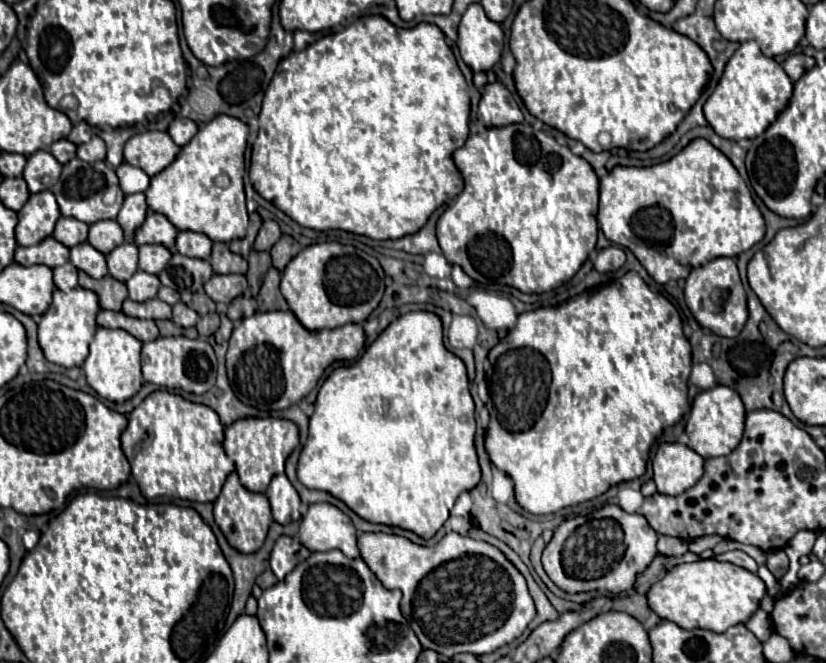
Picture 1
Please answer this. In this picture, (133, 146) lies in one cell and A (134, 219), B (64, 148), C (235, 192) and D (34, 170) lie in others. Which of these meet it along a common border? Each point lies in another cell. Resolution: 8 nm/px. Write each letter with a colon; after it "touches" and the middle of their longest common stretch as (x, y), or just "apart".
A: apart
B: apart
C: touches (168, 165)
D: apart

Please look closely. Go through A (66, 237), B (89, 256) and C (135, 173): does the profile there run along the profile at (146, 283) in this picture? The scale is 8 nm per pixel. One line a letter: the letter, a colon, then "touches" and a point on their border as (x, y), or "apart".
A: apart
B: apart
C: apart

